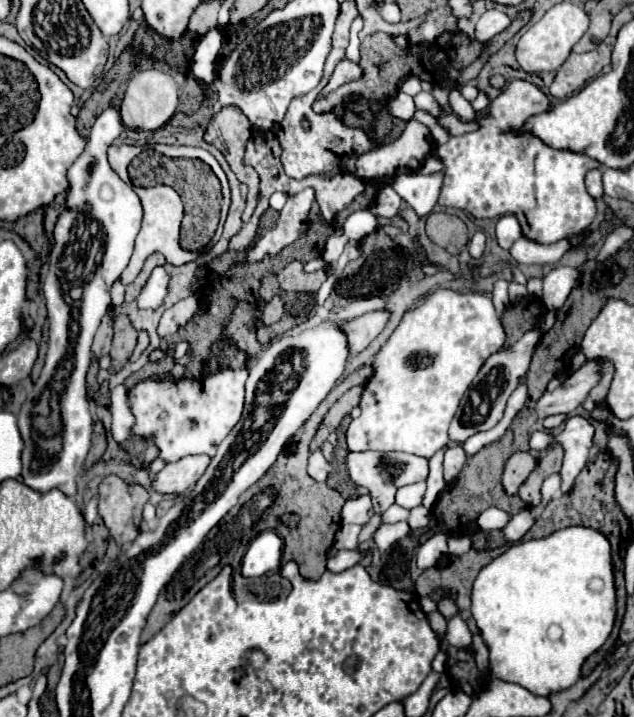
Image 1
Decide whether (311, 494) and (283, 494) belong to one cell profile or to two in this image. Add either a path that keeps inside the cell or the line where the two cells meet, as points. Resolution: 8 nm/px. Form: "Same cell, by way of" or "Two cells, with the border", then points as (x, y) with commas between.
Same cell, by way of (298, 499)

